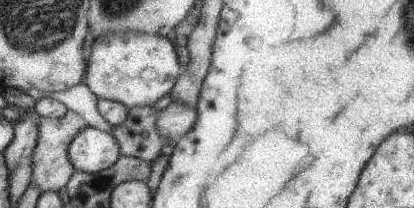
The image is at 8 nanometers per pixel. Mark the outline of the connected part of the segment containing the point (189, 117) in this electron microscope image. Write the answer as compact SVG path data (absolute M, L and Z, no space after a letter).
M173 101L162 109L157 117L157 133L165 139L161 154L171 155L175 142L193 129L195 121L197 121L196 107L187 107Z

